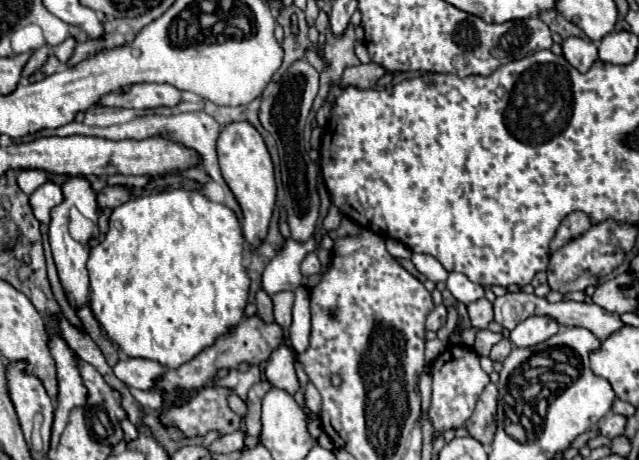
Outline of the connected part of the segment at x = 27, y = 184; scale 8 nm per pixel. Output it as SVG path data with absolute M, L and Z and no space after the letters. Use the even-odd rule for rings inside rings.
M18 169L18 187L26 195L32 195L46 181L54 181L56 185L62 185L62 177L58 175L50 175L46 171L36 171L36 169Z

